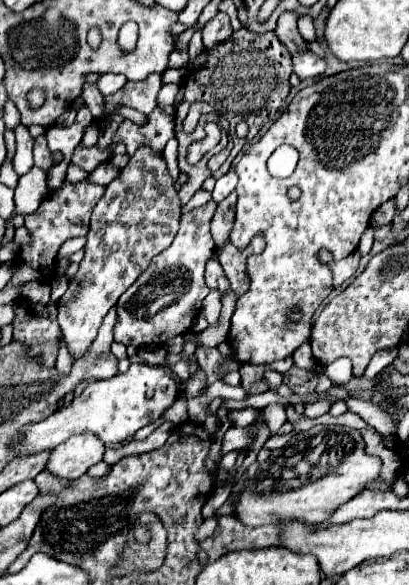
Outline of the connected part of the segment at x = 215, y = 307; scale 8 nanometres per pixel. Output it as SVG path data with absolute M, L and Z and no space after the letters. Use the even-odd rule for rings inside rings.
M210 291L208 297L202 303L202 313L208 321L208 325L216 325L218 317L220 317L220 295L216 295L216 291Z

